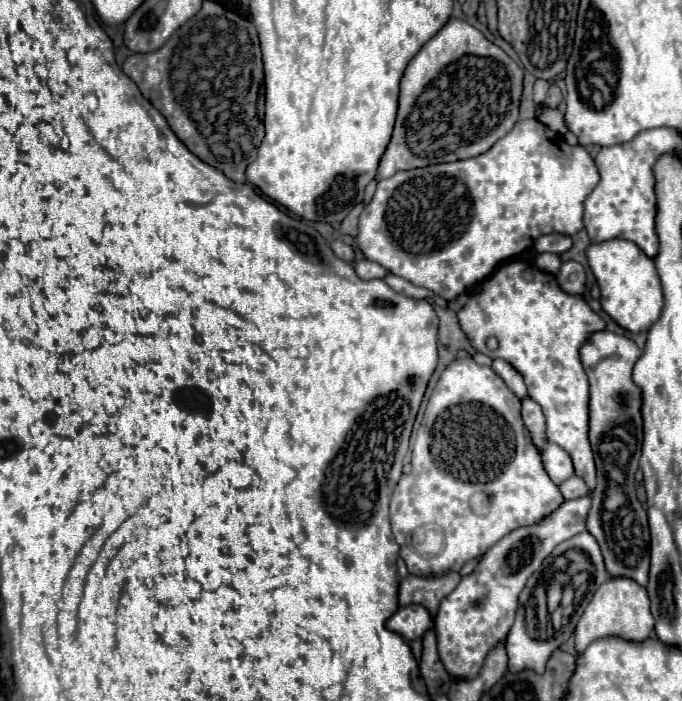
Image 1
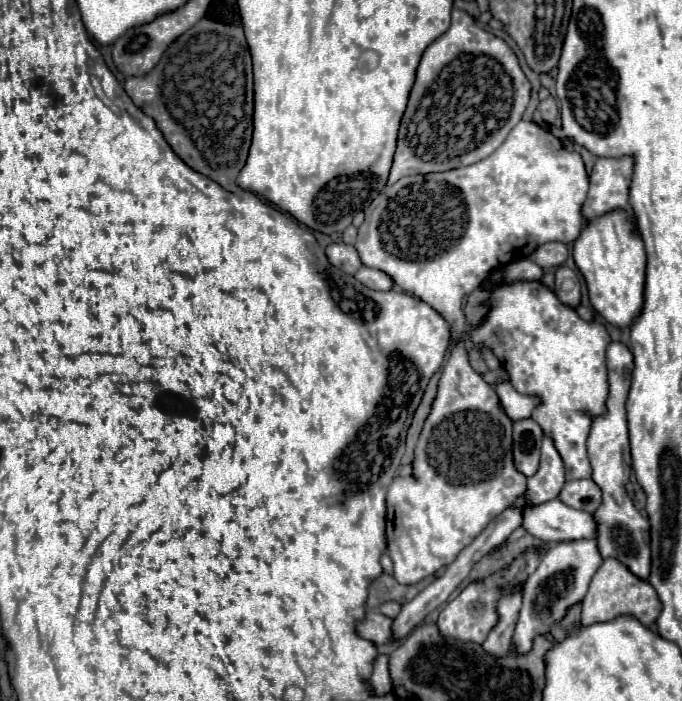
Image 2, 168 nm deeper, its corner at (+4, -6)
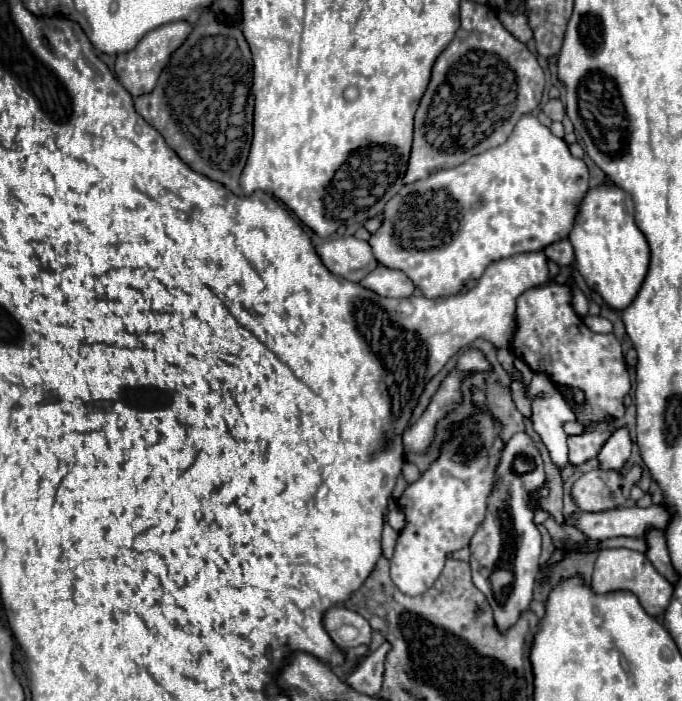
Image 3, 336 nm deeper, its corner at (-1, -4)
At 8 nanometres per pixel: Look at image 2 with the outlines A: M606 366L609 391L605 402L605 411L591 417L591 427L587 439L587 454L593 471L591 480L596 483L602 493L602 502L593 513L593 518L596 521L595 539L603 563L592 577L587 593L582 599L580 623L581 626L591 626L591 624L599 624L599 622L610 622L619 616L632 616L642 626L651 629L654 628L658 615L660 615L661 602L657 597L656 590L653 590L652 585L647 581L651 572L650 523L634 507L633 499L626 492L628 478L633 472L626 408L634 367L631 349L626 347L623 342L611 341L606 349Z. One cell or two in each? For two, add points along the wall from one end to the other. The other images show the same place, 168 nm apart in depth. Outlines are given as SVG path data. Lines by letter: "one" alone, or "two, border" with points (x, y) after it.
A: two, border (603, 559), (607, 557), (616, 559), (636, 576), (646, 581)

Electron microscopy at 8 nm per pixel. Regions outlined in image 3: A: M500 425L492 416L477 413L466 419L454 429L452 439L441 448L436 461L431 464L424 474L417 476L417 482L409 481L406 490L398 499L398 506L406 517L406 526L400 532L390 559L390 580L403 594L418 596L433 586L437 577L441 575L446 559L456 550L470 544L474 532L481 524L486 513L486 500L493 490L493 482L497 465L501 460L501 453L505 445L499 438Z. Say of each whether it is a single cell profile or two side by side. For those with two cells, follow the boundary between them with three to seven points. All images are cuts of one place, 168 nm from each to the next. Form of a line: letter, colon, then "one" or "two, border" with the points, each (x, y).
A: one

